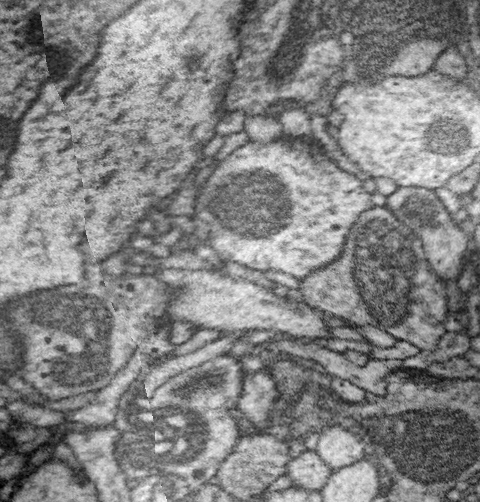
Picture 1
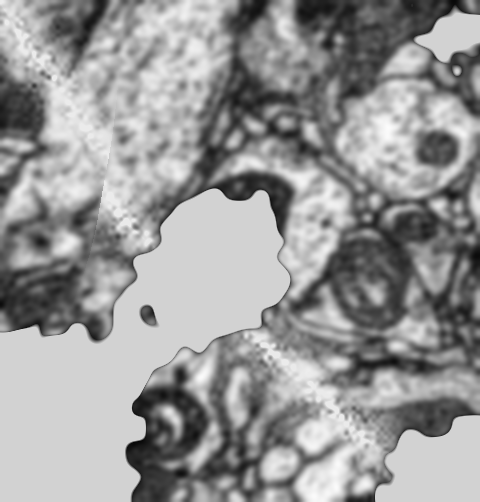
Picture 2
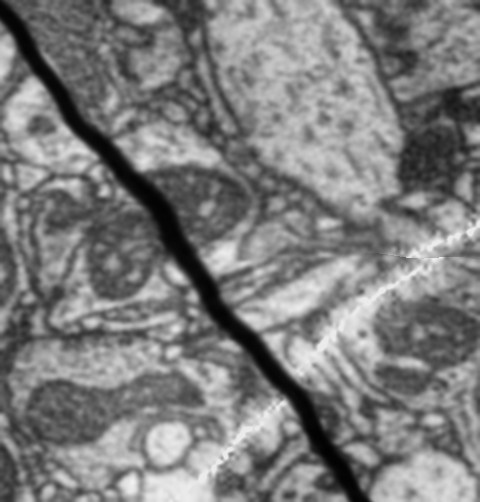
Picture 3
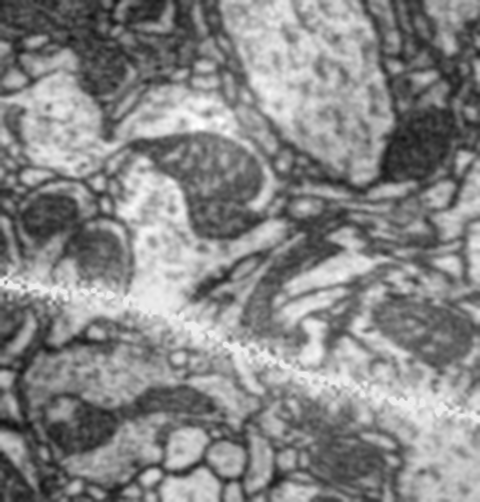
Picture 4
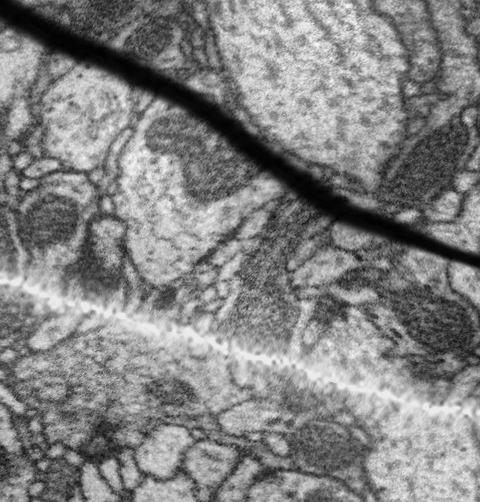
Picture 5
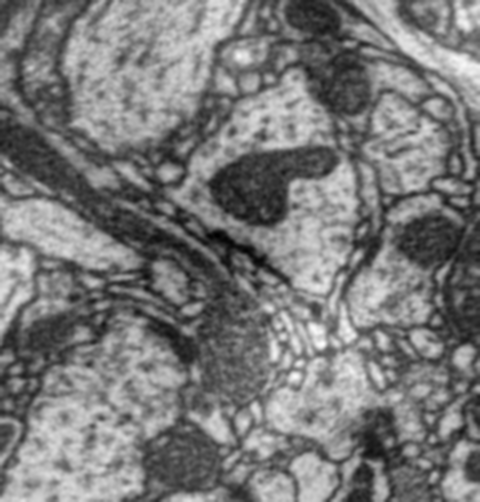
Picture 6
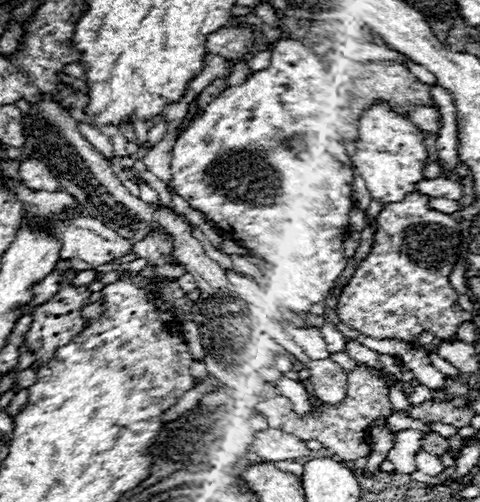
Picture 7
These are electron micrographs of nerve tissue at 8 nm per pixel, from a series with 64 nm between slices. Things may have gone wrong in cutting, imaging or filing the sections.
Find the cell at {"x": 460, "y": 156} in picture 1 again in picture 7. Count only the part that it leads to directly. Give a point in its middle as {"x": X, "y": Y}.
{"x": 390, "y": 157}

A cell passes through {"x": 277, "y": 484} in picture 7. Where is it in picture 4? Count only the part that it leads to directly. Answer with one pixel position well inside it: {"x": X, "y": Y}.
{"x": 227, "y": 460}

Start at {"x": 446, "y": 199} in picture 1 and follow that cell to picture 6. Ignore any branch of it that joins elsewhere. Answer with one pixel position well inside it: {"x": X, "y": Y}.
{"x": 450, "y": 186}

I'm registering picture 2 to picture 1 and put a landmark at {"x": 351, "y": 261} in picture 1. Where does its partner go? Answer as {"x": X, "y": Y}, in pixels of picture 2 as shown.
{"x": 333, "y": 274}

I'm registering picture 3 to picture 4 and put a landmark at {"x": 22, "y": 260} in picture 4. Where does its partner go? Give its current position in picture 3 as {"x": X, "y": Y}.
{"x": 36, "y": 267}

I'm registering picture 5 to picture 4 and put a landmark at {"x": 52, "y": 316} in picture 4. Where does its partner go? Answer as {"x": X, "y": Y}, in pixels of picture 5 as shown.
{"x": 49, "y": 317}

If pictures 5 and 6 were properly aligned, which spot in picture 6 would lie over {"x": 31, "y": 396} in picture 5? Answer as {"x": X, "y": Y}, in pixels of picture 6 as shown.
{"x": 439, "y": 400}

